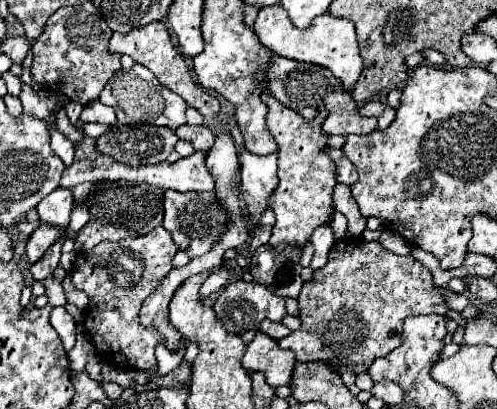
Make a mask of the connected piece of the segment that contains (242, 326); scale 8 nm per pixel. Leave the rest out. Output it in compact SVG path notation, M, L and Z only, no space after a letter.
M236 281L236 283L230 283L220 293L220 297L214 303L214 311L218 313L218 319L222 321L222 325L230 333L244 333L250 329L258 329L262 319L270 319L270 321L280 323L286 317L286 301L280 299L278 295L272 295L264 285Z

